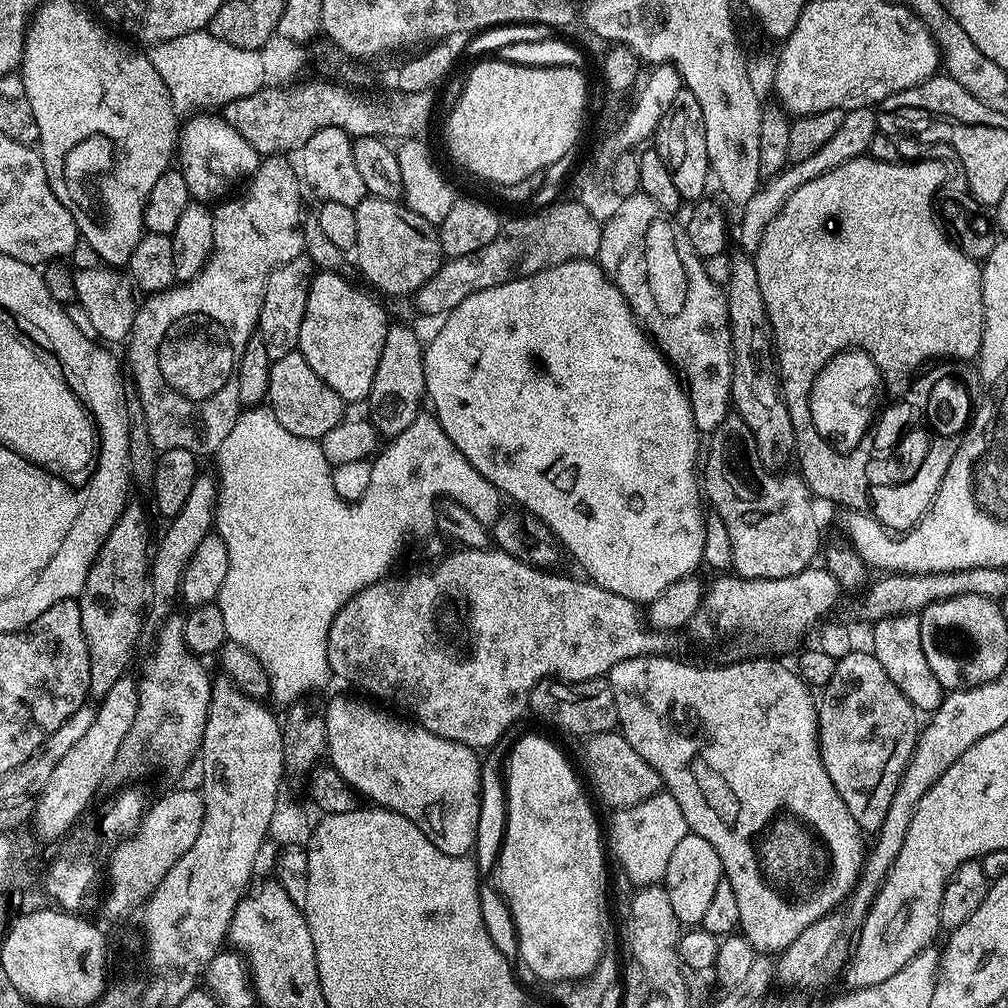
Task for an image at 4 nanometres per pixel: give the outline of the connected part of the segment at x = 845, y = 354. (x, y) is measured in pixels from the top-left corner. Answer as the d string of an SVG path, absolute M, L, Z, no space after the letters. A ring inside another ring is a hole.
M845 349L828 360L811 387L811 418L816 432L842 454L851 453L871 429L882 392L882 378L868 352Z

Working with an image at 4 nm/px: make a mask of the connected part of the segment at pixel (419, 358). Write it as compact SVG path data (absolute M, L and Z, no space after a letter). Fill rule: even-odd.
M389 323L386 330L386 342L382 346L382 358L378 358L378 370L374 370L374 382L370 386L366 397L368 404L367 419L371 420L376 431L384 438L395 438L414 422L414 418L421 415L420 403L425 403L426 393L424 390L424 350L425 345L420 344L420 336L408 324Z

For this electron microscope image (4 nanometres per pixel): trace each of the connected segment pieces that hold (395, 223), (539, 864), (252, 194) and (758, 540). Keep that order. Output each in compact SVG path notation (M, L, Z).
M365 196L355 210L358 218L358 238L354 249L356 264L377 293L411 297L434 278L446 259L437 225L426 222L426 218L414 214L414 210L403 203L377 196Z
M525 734L519 741L511 748L506 757L506 791L507 791L507 824L505 826L504 840L500 848L498 873L500 872L500 888L504 891L504 896L508 899L508 908L512 911L512 920L516 923L516 932L520 935L520 956L524 959L524 964L537 976L540 980L548 980L547 982L555 982L557 980L582 980L589 976L594 970L594 966L598 966L600 956L606 951L606 944L604 944L604 912L600 907L604 904L604 852L606 856L606 848L600 845L600 824L596 821L596 816L592 813L592 804L588 801L588 796L584 793L584 788L580 785L580 780L576 777L574 769L568 765L566 757L560 753L560 748L552 740L547 740L544 736L532 736L532 734Z
M283 155L278 156L269 156L267 158L261 159L260 169L256 173L250 177L247 181L246 187L248 189L245 190L244 196L240 196L237 200L232 200L233 198L225 199L223 202L217 203L215 205L212 221L214 222L214 246L212 247L212 253L210 254L210 258L206 262L206 266L202 271L200 271L199 275L195 277L192 281L189 282L180 282L171 288L167 288L165 292L154 292L151 293L147 297L148 300L139 305L136 309L136 317L134 318L134 322L132 323L132 334L130 339L127 341L126 347L128 347L128 360L132 363L132 374L136 378L136 384L134 384L135 392L140 395L140 401L142 402L142 410L146 414L146 422L150 426L150 442L154 442L154 446L156 447L157 453L165 452L166 450L190 450L194 455L198 458L204 458L204 456L211 457L221 446L222 442L226 442L226 434L230 434L230 430L234 430L234 422L240 417L240 413L242 411L242 405L240 403L240 395L238 394L238 382L235 380L236 368L240 365L240 359L242 358L242 350L246 350L246 342L250 339L250 337L257 331L259 322L260 322L260 311L262 310L262 302L264 301L264 291L266 290L266 282L270 278L270 274L272 273L273 268L277 268L278 266L282 266L286 262L290 262L294 258L298 258L304 252L304 230L302 227L302 211L300 212L300 188L302 192L302 181L298 175L297 169L295 167L292 168L287 164L285 157Z
M730 414L720 424L711 437L712 449L708 452L708 461L702 464L702 492L712 505L711 511L726 522L726 531L730 533L732 551L731 571L741 580L777 580L787 576L797 576L801 570L809 567L817 559L822 548L820 524L816 521L816 512L812 509L814 497L807 484L799 475L785 475L785 480L777 479L773 473L765 470L758 458L754 434L742 422L742 418Z

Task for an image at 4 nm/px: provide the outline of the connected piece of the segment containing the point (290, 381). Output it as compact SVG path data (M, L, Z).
M299 350L272 361L266 404L272 409L274 418L278 418L278 422L290 430L290 434L317 442L326 434L326 430L334 430L334 426L338 426L346 416L346 401L330 390L330 386L326 386L326 382L322 382L314 370L310 370L310 362L306 362Z

